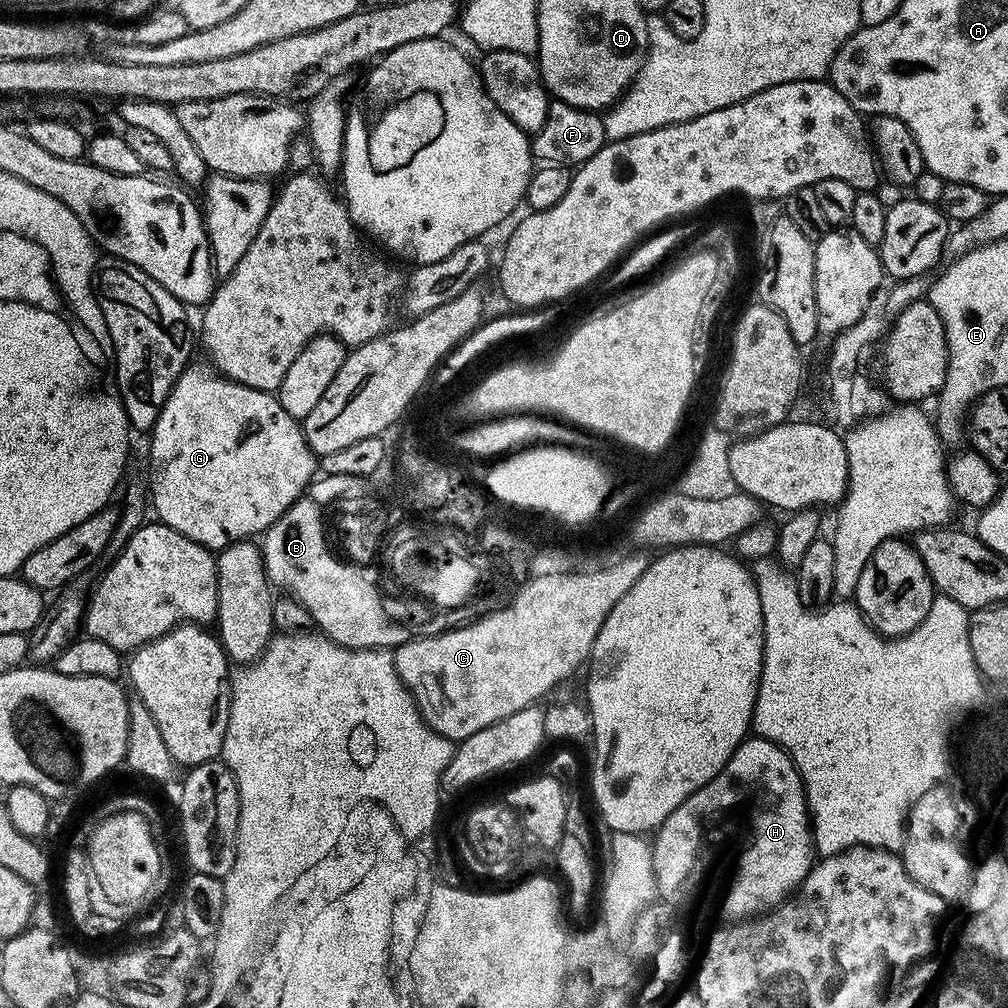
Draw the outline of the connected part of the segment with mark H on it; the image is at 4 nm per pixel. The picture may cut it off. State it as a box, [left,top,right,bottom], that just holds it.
[651,735,814,922]

